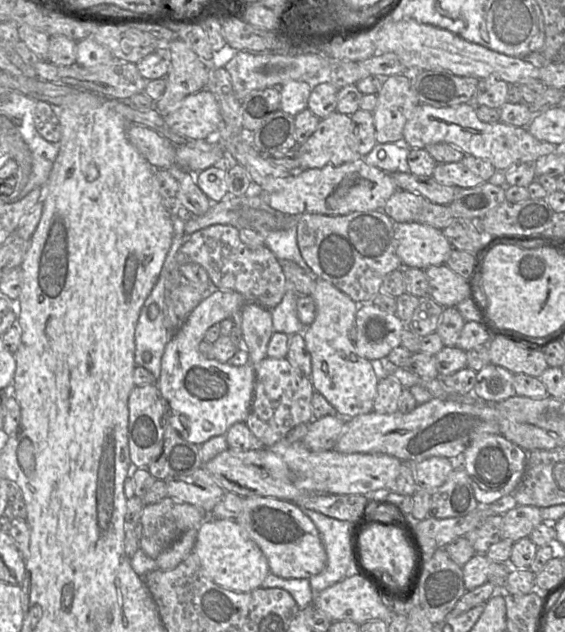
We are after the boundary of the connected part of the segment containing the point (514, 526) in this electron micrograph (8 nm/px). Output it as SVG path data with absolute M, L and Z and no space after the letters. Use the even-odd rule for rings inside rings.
M517 505L502 516L502 539L514 542L528 537L543 520L540 508L536 506Z

